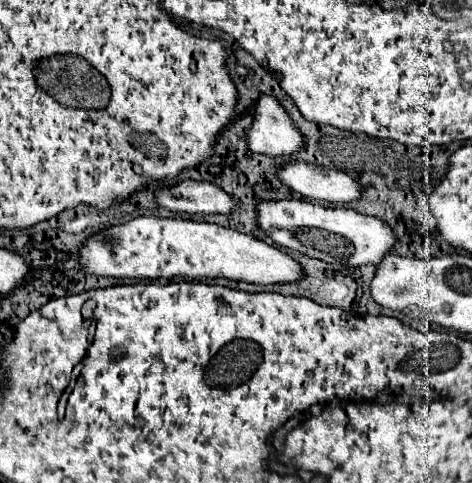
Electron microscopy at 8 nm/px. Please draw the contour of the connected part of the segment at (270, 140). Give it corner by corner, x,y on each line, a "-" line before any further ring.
261,96
255,104
255,122
247,130
249,150
267,156
291,156
305,144
305,136
297,130
285,108
275,96

